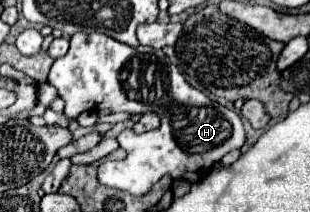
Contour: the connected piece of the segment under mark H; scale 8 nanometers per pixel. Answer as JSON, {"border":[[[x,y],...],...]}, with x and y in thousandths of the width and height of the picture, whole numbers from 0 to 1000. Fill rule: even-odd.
{"border":[[[252,151],[226,179],[219,255],[174,283],[155,349],[155,387],[181,406],[194,462],[213,481],[206,538],[219,557],[245,557],[265,528],[316,528],[329,509],[355,509],[361,528],[419,528],[432,547],[452,547],[465,528],[503,528],[523,557],[510,613],[484,613],[461,632],[387,632],[381,670],[413,736],[387,764],[335,764],[316,802],[316,840],[335,877],[406,896],[432,925],[465,925],[529,821],[548,821],[555,840],[594,840],[606,858],[645,858],[677,811],[677,792],[716,755],[723,726],[735,726],[755,698],[774,698],[794,660],[781,566],[755,519],[690,491],[658,434],[619,415],[594,377],[581,330],[561,302],[548,302],[535,255],[484,217],[426,226],[368,179],[348,179],[342,160]]]}

